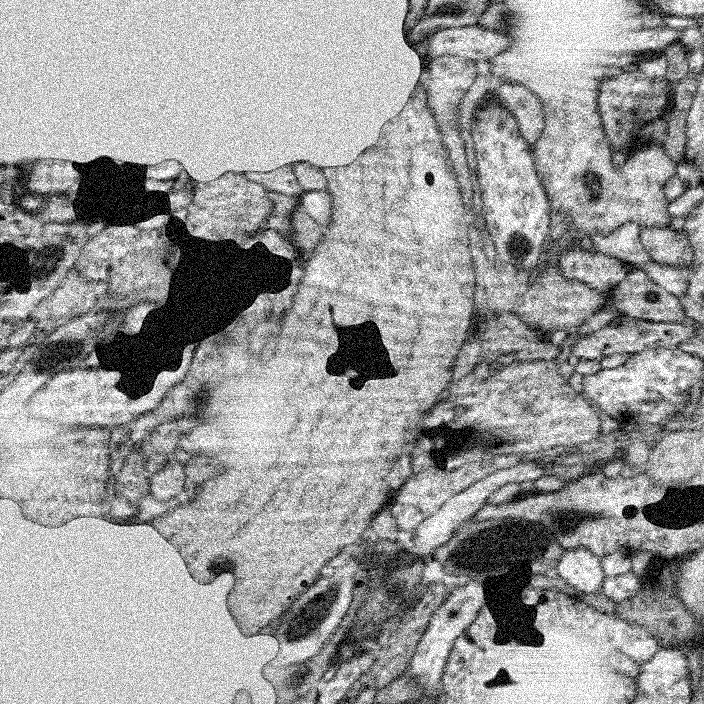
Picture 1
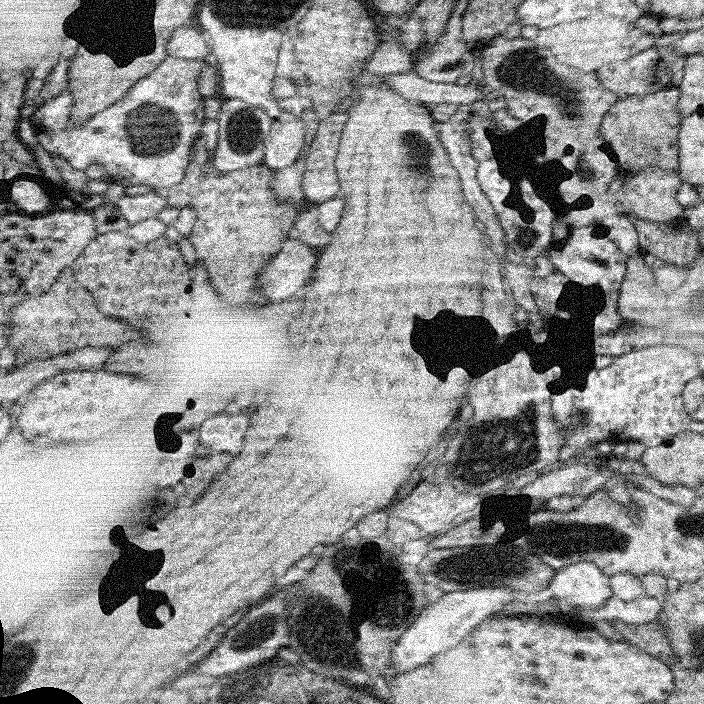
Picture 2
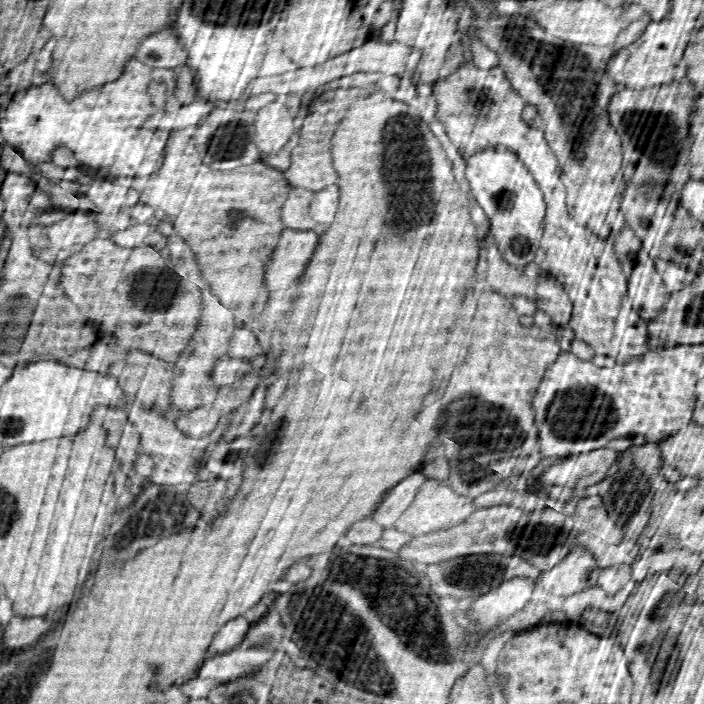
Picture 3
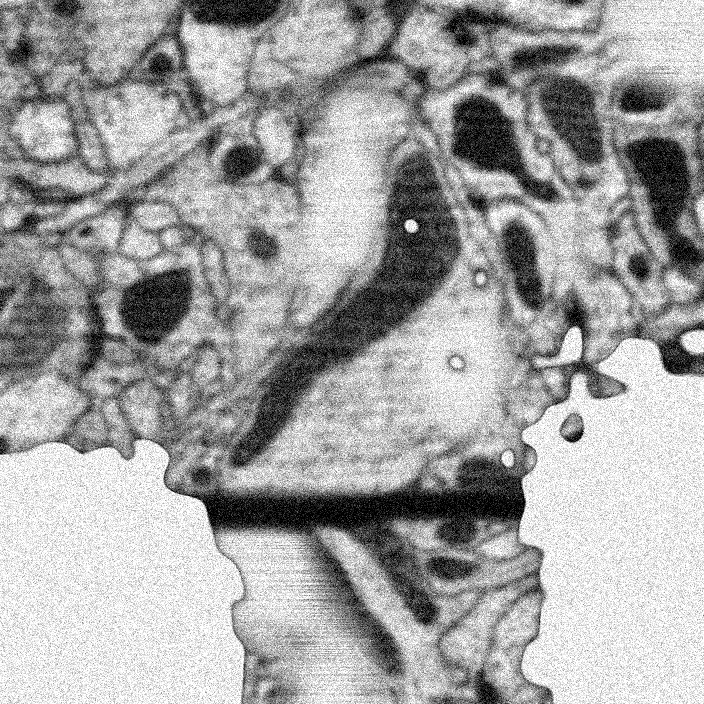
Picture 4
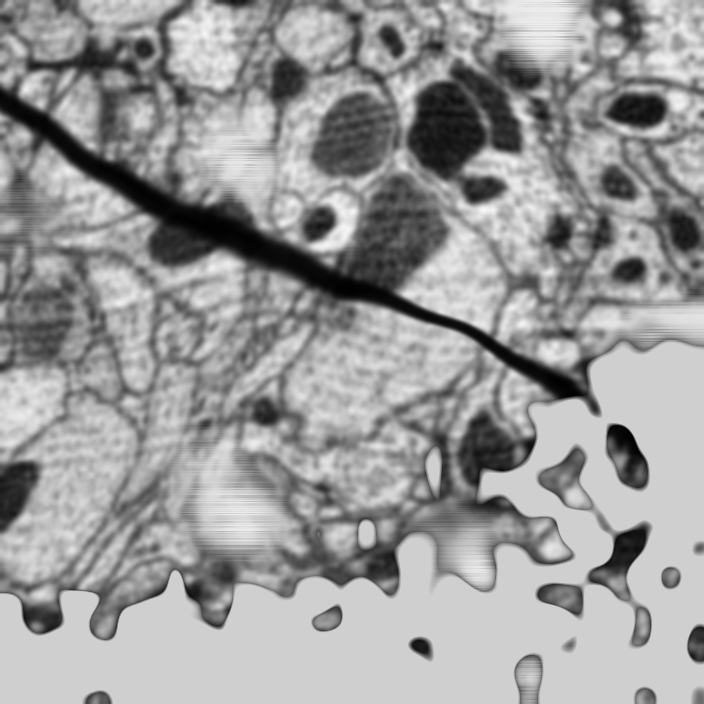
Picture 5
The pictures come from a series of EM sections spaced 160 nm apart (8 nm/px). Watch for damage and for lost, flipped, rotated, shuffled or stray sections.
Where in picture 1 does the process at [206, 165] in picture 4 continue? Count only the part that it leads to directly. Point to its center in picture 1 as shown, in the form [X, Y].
[228, 207]

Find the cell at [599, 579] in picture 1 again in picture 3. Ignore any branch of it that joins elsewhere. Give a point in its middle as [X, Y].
[576, 571]

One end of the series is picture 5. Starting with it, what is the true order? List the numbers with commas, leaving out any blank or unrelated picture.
5, 4, 3, 2, 1

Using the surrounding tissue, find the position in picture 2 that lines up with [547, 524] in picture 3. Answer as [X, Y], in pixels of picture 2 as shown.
[540, 524]

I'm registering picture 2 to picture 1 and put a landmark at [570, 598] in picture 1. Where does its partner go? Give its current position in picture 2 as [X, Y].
[578, 623]

